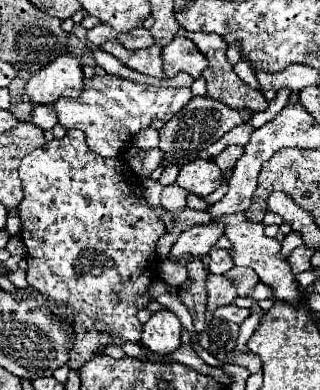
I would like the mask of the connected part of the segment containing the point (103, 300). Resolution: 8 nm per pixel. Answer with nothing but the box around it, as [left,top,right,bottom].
[18,130,166,368]

